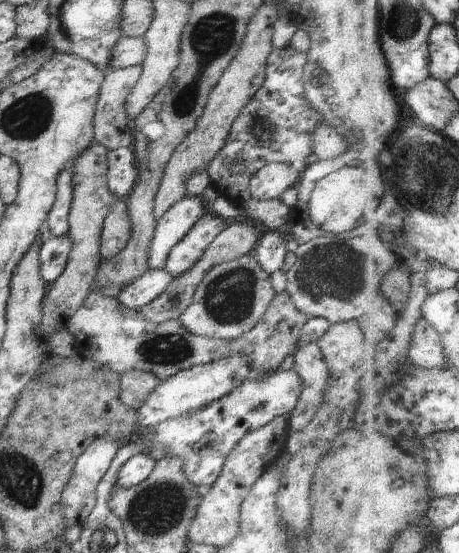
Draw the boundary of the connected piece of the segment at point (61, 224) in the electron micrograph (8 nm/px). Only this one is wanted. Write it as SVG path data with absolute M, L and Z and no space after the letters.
M72 165L65 167L59 177L57 177L57 191L53 207L47 214L45 227L47 227L48 236L67 236L69 231L68 215L71 209L73 199L73 179Z

